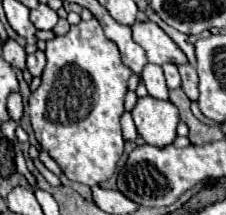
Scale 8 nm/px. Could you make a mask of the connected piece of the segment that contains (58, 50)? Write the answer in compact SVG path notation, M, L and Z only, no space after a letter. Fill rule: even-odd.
M96 19L80 21L78 25L72 25L66 35L54 37L46 43L46 69L42 73L40 87L30 95L30 121L42 151L46 151L58 163L68 179L92 187L112 177L124 149L120 117L124 113L124 97L130 75L132 71L120 63L116 43L104 35Z

